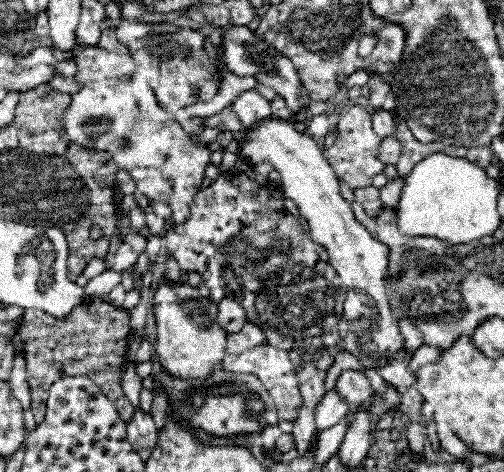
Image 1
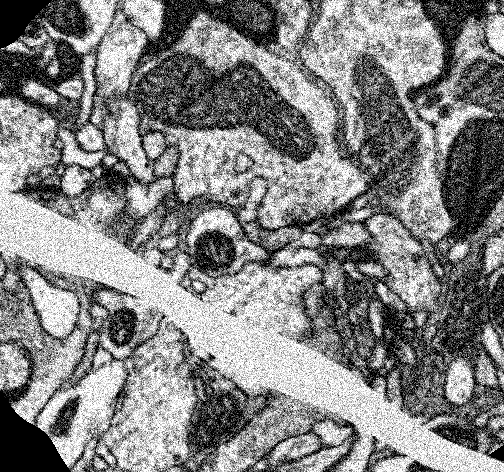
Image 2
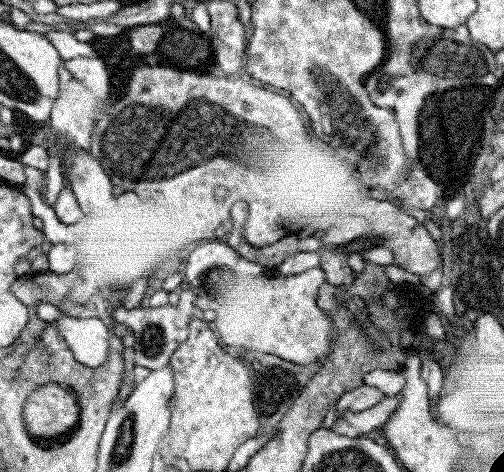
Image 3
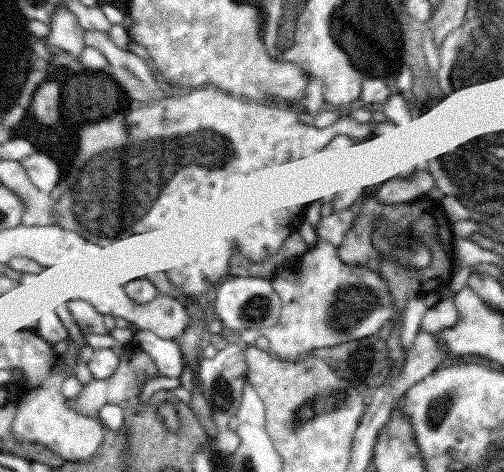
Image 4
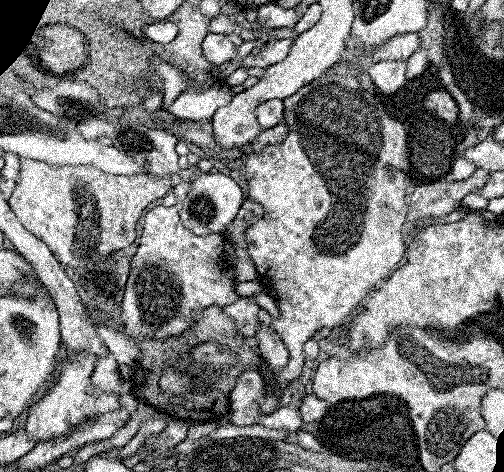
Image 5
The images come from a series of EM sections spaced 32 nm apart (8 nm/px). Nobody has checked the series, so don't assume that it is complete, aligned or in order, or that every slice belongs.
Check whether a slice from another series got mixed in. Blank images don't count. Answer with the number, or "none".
1

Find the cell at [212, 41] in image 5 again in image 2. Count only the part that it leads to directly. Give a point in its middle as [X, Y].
[76, 179]

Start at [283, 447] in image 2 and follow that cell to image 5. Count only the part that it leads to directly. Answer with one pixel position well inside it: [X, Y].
[104, 377]

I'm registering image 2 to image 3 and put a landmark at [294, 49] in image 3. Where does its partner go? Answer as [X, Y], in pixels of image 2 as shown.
[353, 46]

